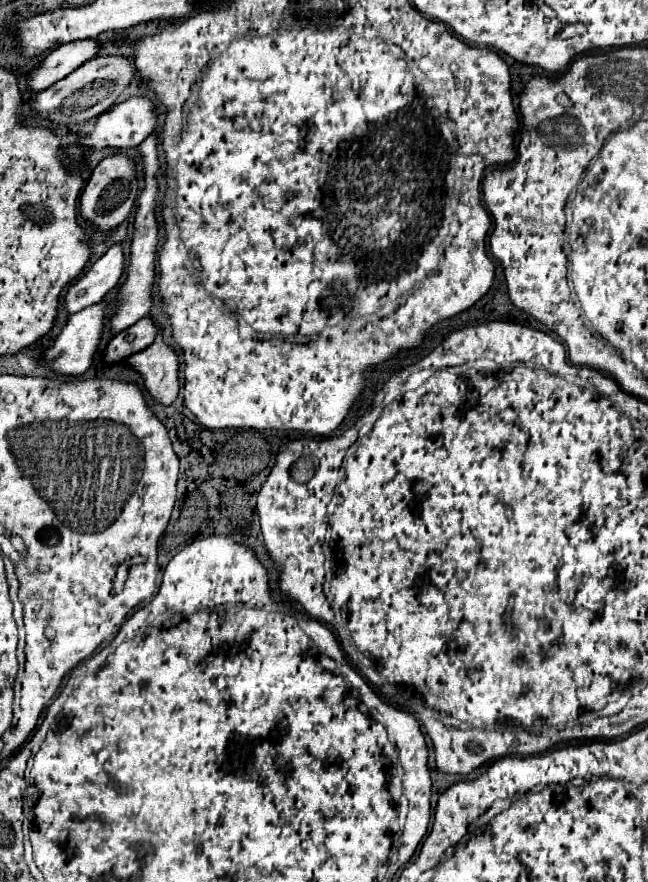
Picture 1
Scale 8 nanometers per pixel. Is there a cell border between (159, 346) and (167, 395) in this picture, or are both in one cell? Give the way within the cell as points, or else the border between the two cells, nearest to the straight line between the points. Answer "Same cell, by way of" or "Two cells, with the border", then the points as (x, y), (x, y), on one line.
Same cell, by way of (170, 378)

